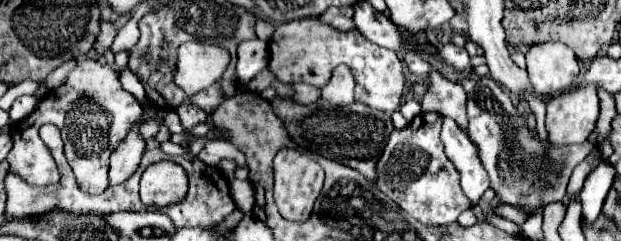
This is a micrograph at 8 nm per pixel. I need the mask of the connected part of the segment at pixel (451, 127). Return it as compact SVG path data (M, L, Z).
M444 117L442 121L442 143L446 157L454 163L454 167L460 173L464 193L472 199L472 203L478 203L482 193L490 187L490 181L478 159L474 143L450 117Z

